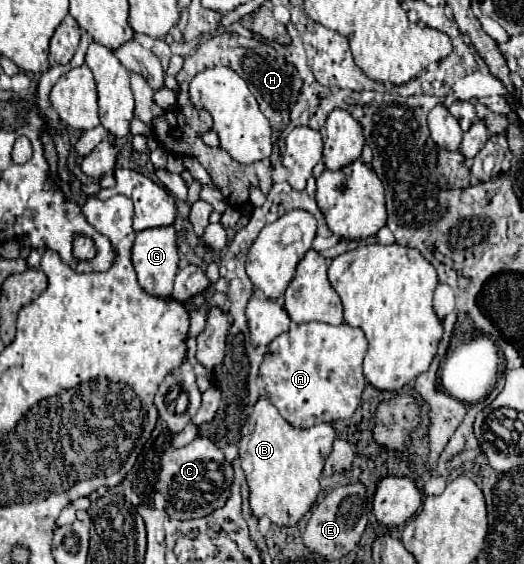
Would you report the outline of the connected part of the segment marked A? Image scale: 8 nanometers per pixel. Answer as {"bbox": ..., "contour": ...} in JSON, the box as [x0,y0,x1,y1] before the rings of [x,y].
{"bbox":[261,322,367,428],"contour":[[[321,322],[291,324],[289,332],[269,344],[261,364],[261,378],[267,382],[265,396],[293,426],[311,428],[321,422],[349,418],[359,406],[367,384],[361,368],[365,352],[367,340],[361,328]]]}

